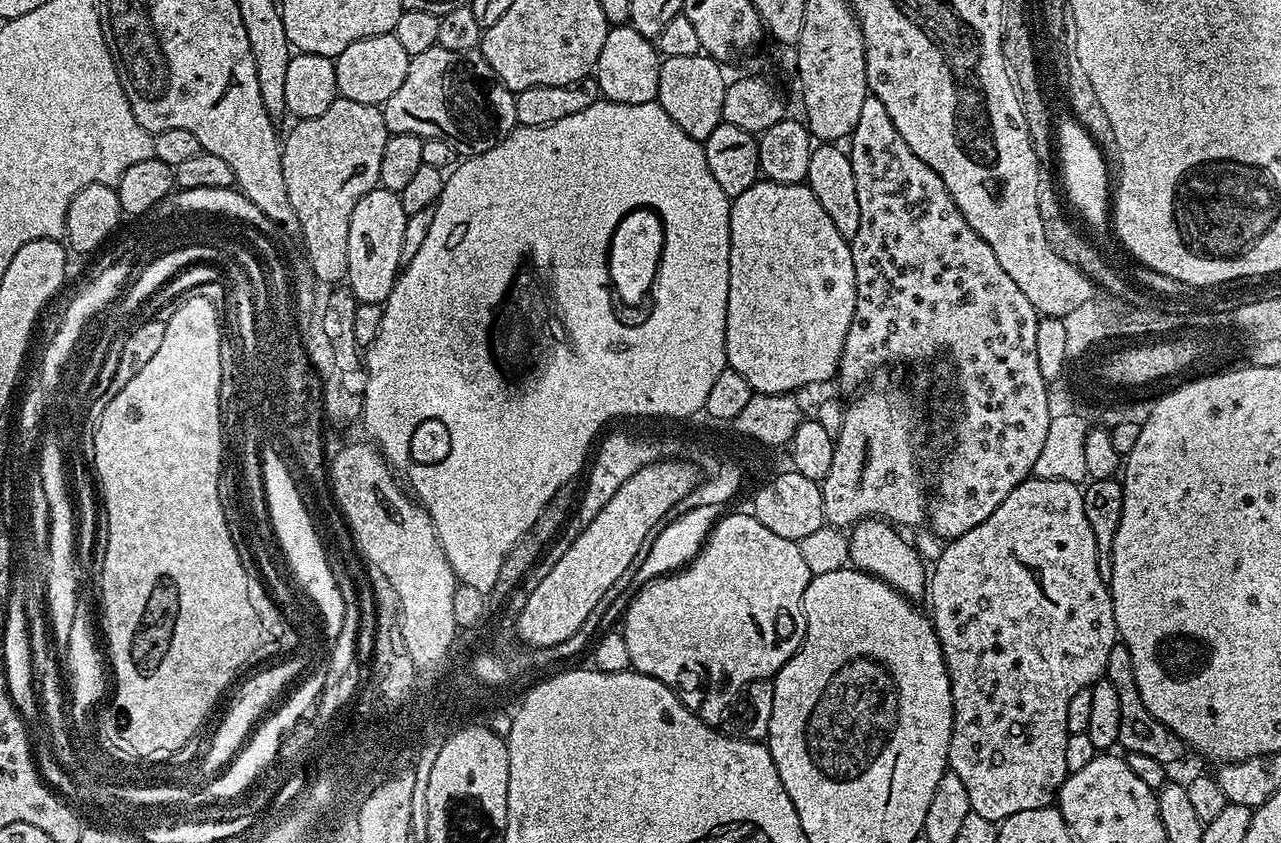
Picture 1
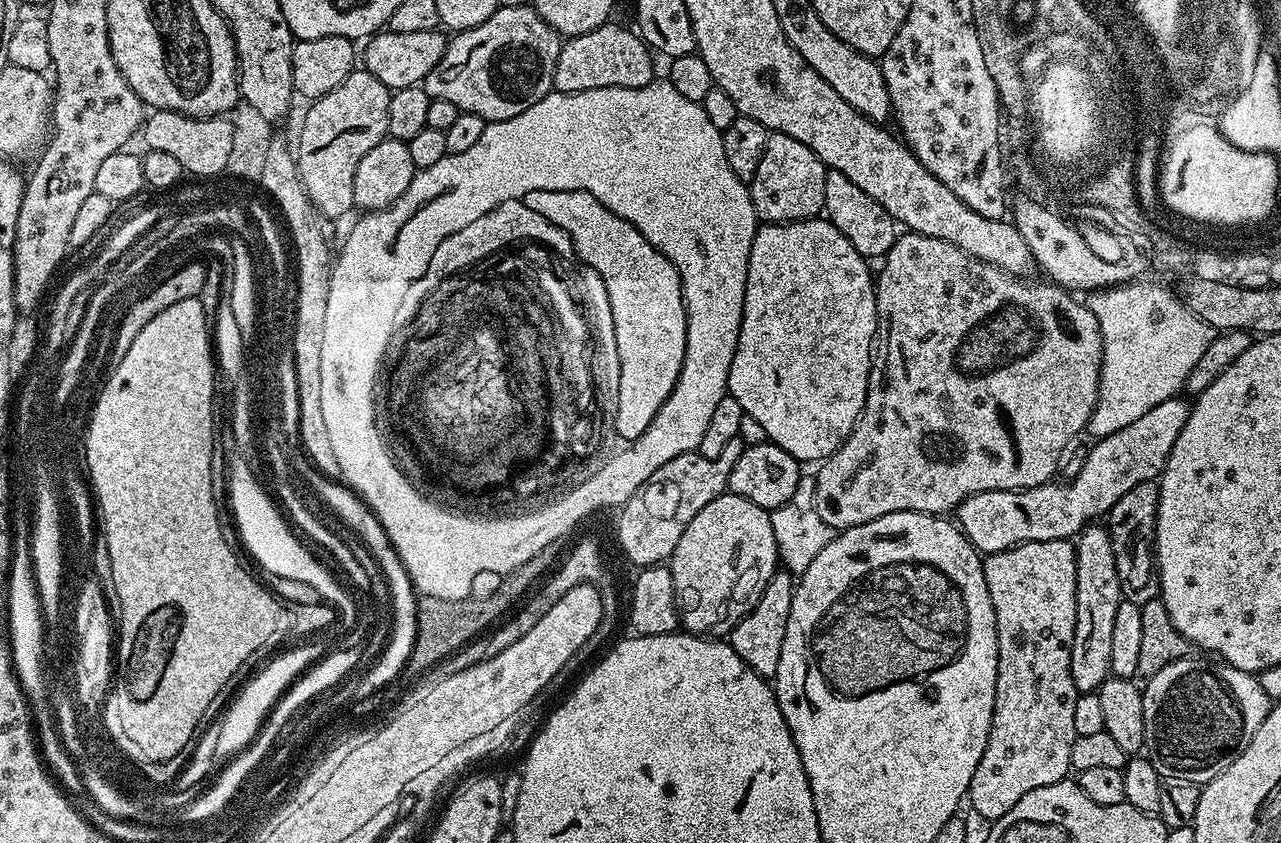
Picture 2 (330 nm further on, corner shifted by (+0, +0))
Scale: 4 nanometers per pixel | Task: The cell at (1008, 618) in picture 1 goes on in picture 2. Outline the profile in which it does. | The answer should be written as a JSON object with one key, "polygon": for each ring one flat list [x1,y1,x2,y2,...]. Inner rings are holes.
{"polygon":[[1072,540,1026,542,1016,544,1005,552,985,555,983,562,986,590,990,590,990,602,994,606,998,634,998,678,994,694,994,714,990,722,990,734,986,738,986,750,982,750,982,762,978,762,978,770,974,770,974,778,970,778,966,800,971,811,982,814,982,818,995,822,998,818,1002,818,1002,814,1006,814,1006,810,1014,810,1018,798,1026,798,1030,790,1038,790,1038,786,1050,786,1054,782,1065,779,1072,766,1070,750,1077,738,1074,730,1074,702,1078,695,1074,678,1070,678,1070,646,1074,642,1074,622,1076,621,1076,546]]}

